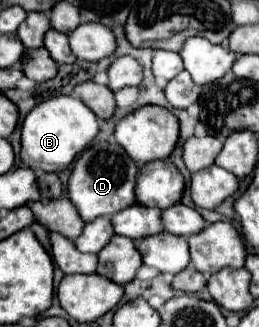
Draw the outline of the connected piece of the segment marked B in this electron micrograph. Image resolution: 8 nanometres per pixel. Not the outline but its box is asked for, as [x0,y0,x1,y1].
[21,95,99,173]

